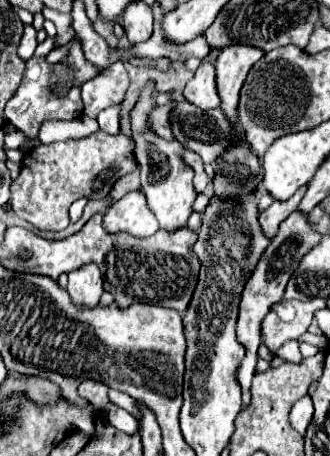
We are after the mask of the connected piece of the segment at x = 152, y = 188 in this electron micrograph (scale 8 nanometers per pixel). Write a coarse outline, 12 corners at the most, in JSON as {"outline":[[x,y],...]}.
{"outline":[[152,84],[132,110],[142,192],[162,230],[186,226],[196,192],[184,148],[146,130]]}

